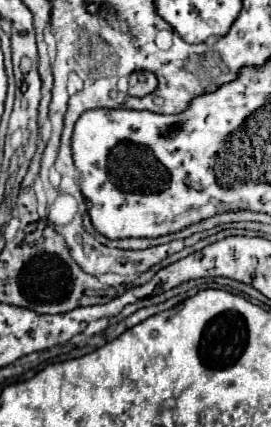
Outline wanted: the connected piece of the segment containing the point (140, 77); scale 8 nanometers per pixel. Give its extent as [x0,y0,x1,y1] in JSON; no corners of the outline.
[128,71,158,97]

